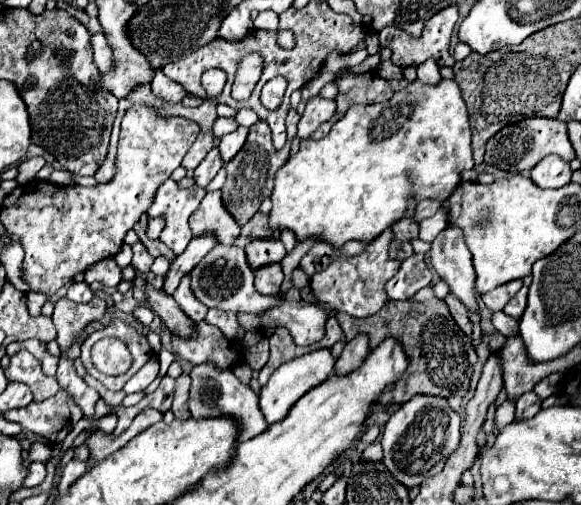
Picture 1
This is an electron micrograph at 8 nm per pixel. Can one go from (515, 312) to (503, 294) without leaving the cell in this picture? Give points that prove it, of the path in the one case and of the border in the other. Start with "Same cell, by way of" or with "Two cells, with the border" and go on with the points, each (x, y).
Two cells, with the border (503, 311), (506, 308), (506, 305), (517, 295), (517, 292), (519, 292), (519, 290), (521, 290), (521, 288), (524, 286)

